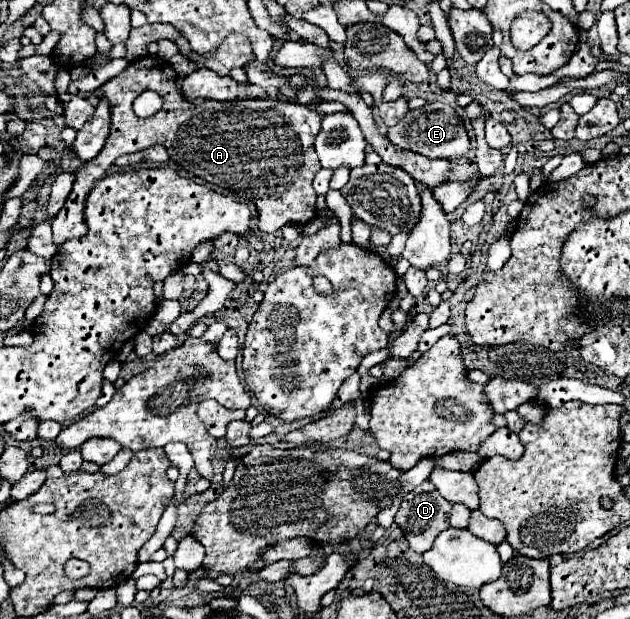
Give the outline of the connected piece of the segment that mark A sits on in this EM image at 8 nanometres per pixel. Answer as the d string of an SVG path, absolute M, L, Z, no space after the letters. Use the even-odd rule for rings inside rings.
M154 55L132 61L128 69L106 81L94 95L104 97L110 103L110 135L100 155L76 171L72 193L68 195L64 209L52 219L56 245L88 233L84 223L84 203L88 191L92 191L92 183L102 179L120 155L136 153L152 145L164 145L170 159L194 177L202 177L212 185L252 201L258 209L258 229L264 233L274 233L286 223L304 225L316 217L312 179L320 171L314 151L314 139L320 131L320 115L314 109L294 101L274 99L234 99L228 103L186 101L176 87L176 73L170 63ZM146 89L156 91L164 99L164 105L156 115L138 119L132 111L132 103Z

